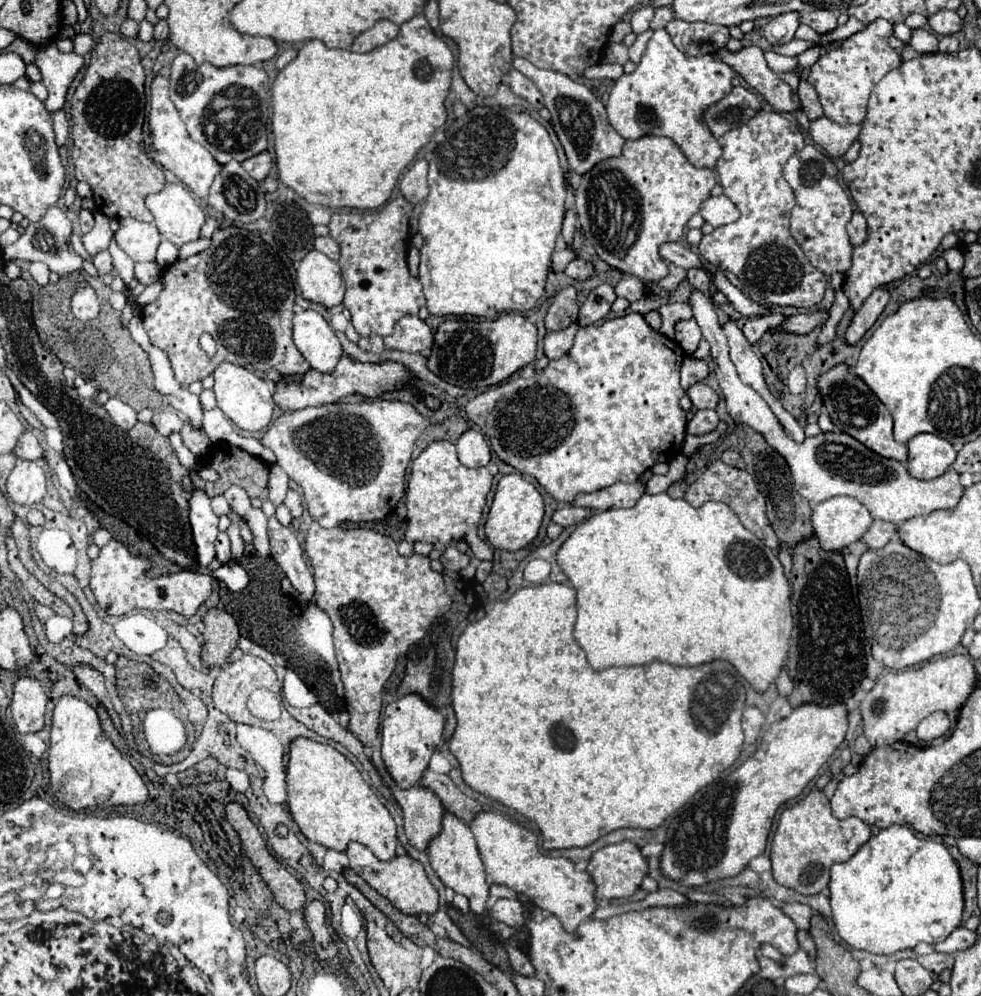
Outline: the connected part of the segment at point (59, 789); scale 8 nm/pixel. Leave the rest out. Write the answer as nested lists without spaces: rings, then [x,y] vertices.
[[[63,696],[53,710],[49,772],[55,796],[71,810],[91,808],[93,800],[99,800],[103,806],[131,806],[147,800],[147,788],[141,776],[105,736],[95,708],[73,696]]]

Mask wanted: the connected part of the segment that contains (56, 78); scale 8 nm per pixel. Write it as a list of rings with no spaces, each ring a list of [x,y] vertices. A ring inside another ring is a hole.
[[[49,40],[47,44],[41,44],[37,48],[35,66],[41,72],[41,80],[49,90],[49,98],[45,100],[45,108],[49,112],[57,112],[65,104],[67,90],[71,86],[71,80],[83,66],[83,56],[75,52],[61,52],[57,50],[55,42]]]

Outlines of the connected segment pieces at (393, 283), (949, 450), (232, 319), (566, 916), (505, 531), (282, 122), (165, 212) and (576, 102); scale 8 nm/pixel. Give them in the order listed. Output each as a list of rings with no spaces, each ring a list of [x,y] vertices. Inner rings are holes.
[[[397,196],[375,212],[343,212],[331,216],[329,232],[341,246],[339,266],[347,286],[343,306],[351,312],[351,322],[359,336],[389,336],[403,316],[415,316],[425,304],[421,282],[407,268],[411,210],[413,204]]]
[[[919,434],[907,442],[909,448],[909,474],[919,480],[933,480],[947,472],[947,468],[955,462],[955,448],[935,436],[935,434]]]
[[[227,226],[215,230],[211,236],[211,246],[195,256],[189,256],[183,262],[169,266],[161,276],[165,288],[159,298],[143,308],[143,326],[155,346],[169,354],[171,366],[175,370],[175,378],[179,384],[189,386],[195,380],[207,378],[219,362],[231,362],[243,366],[257,374],[263,380],[279,382],[289,376],[303,376],[311,370],[307,360],[299,354],[291,340],[293,328],[293,302],[295,288],[291,282],[289,270],[283,266],[281,258],[273,252],[273,248],[253,234],[239,226]],[[207,332],[217,342],[217,354],[207,356],[199,346],[199,336]]]
[[[481,812],[471,822],[471,832],[477,840],[477,848],[487,874],[487,884],[505,884],[515,892],[527,894],[537,908],[557,916],[563,928],[571,934],[597,910],[595,882],[589,872],[575,870],[575,864],[569,858],[551,858],[541,854],[533,830],[519,826],[503,818],[501,814]]]
[[[507,474],[497,484],[495,498],[485,522],[485,536],[499,550],[511,550],[511,552],[521,550],[537,538],[539,528],[543,524],[543,516],[545,516],[545,504],[539,490],[529,480],[525,480],[523,475]]]
[[[421,14],[415,16],[413,20],[405,22],[395,40],[391,40],[385,46],[379,46],[371,52],[365,52],[365,54],[357,54],[351,50],[329,50],[321,40],[309,40],[307,44],[303,44],[299,48],[297,58],[279,72],[279,76],[273,82],[273,90],[271,90],[271,94],[273,94],[271,128],[275,134],[275,156],[277,156],[279,182],[293,188],[309,204],[331,206],[331,208],[359,208],[359,210],[375,210],[375,208],[383,206],[389,200],[399,174],[413,162],[417,150],[421,146],[425,146],[429,142],[429,138],[433,136],[433,132],[439,126],[443,126],[447,120],[443,100],[447,98],[447,92],[451,86],[451,68],[453,68],[451,50],[447,48],[447,44],[441,38],[437,38],[437,34],[431,30],[425,16],[421,16]]]
[[[165,184],[161,192],[147,196],[145,204],[151,210],[161,236],[171,244],[179,248],[199,240],[199,232],[207,218],[185,184]]]
[[[513,58],[513,68],[523,72],[527,78],[535,80],[537,88],[543,92],[545,106],[551,112],[553,128],[555,128],[555,132],[557,132],[557,136],[559,136],[559,140],[563,144],[563,150],[565,150],[567,160],[569,160],[569,166],[571,166],[571,170],[575,174],[583,176],[597,162],[601,162],[605,158],[621,156],[625,140],[623,140],[623,136],[619,136],[611,128],[603,102],[585,84],[575,82],[569,76],[563,76],[561,72],[537,68],[525,58]]]

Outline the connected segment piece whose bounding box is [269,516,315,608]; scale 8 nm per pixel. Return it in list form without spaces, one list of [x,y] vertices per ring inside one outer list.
[[[275,516],[269,518],[269,544],[271,544],[271,556],[273,560],[283,568],[285,576],[293,584],[293,588],[299,592],[299,604],[305,608],[307,604],[313,604],[315,594],[315,582],[311,576],[311,570],[305,562],[303,548],[289,528],[281,526]]]

